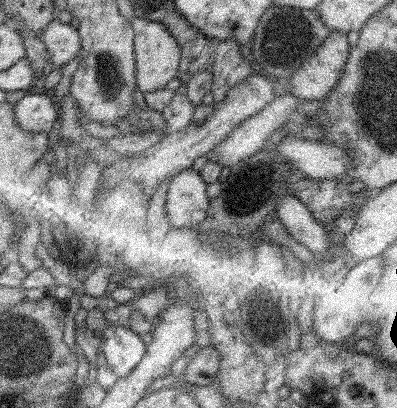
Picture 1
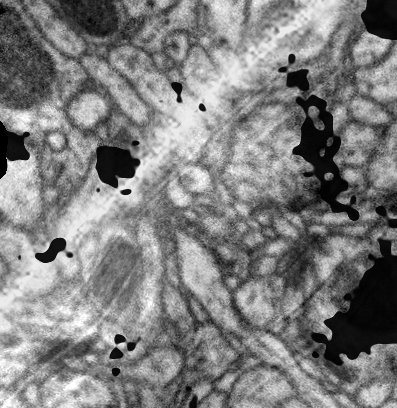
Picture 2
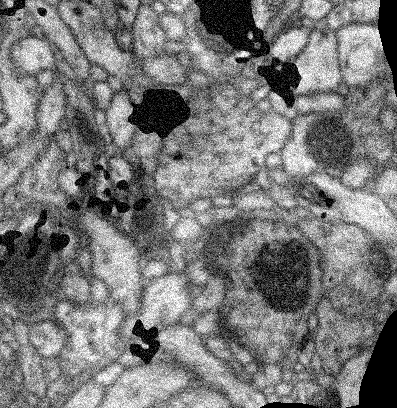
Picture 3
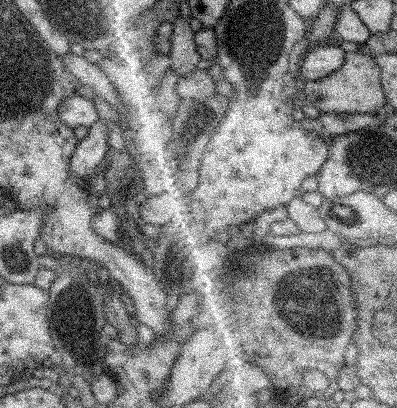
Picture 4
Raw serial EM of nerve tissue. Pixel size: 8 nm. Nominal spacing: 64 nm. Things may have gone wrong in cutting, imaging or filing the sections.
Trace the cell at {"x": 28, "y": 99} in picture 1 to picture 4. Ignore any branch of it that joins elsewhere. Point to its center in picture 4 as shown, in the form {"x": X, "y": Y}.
{"x": 322, "y": 60}

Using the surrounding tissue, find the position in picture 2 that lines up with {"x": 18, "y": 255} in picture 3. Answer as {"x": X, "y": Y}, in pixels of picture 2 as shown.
{"x": 107, "y": 275}

